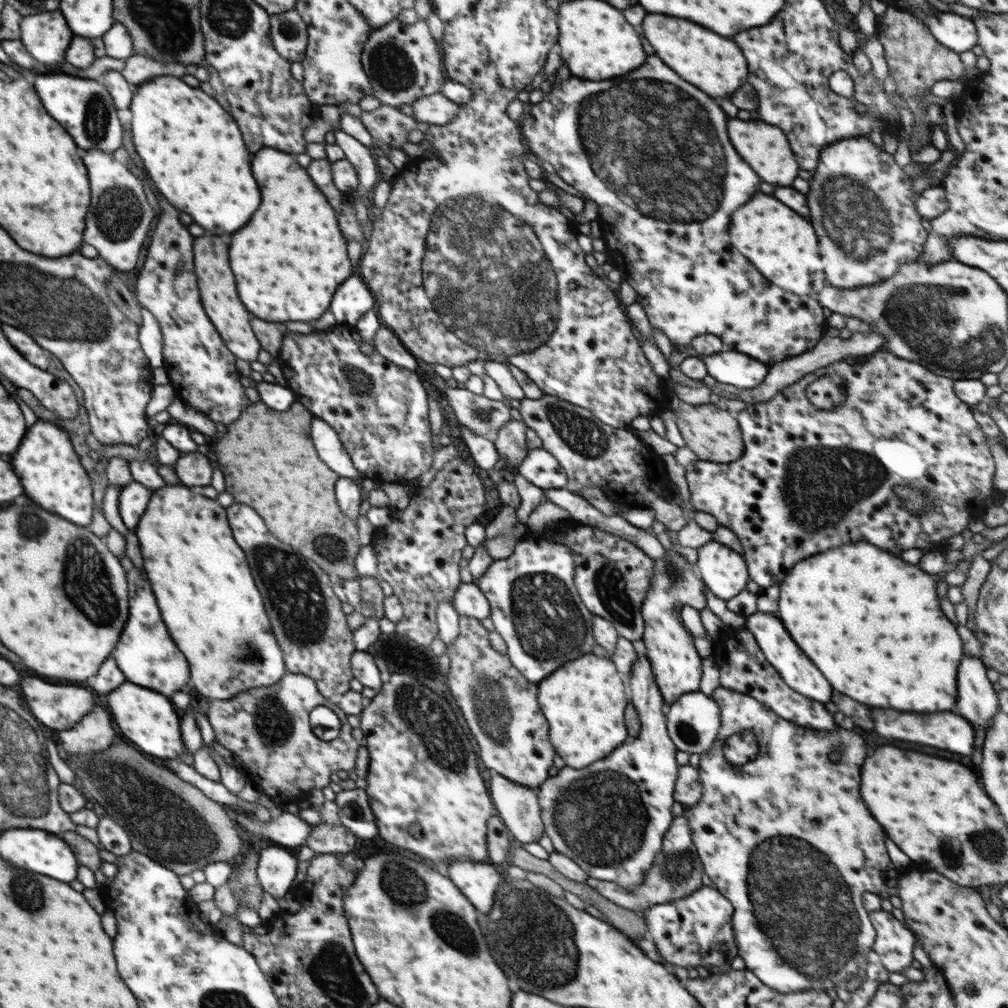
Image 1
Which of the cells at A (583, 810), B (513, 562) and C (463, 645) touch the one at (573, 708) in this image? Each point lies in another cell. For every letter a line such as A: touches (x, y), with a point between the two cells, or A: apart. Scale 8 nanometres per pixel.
A: touches (597, 760)
B: touches (564, 664)
C: touches (546, 719)

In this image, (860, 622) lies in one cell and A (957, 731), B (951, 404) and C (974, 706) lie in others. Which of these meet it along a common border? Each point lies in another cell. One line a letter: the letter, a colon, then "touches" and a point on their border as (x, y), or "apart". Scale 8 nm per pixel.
A: touches (910, 712)
B: touches (841, 546)
C: touches (956, 682)

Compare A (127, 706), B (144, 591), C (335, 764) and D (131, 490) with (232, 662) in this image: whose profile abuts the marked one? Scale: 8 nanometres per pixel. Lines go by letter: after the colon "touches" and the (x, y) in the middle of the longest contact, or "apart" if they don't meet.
A: apart
B: touches (168, 629)
C: touches (247, 689)
D: touches (144, 510)

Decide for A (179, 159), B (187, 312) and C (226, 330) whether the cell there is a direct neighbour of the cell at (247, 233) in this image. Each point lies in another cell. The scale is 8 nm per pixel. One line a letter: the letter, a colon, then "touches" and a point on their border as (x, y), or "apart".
A: touches (260, 198)
B: apart
C: touches (235, 281)

